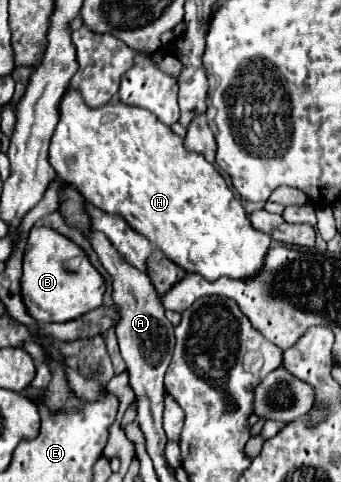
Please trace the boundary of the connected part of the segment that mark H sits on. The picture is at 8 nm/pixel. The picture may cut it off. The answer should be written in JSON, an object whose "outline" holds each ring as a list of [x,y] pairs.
{"outline":[[[70,91],[64,95],[62,99],[62,105],[60,105],[60,121],[56,125],[56,131],[52,135],[52,141],[50,141],[50,165],[54,167],[54,171],[58,173],[58,177],[62,177],[64,181],[70,181],[76,185],[76,189],[84,195],[86,201],[90,201],[94,207],[110,213],[110,215],[120,215],[128,225],[132,225],[134,231],[138,231],[140,235],[144,235],[150,243],[154,243],[170,261],[174,261],[178,267],[182,267],[184,271],[188,273],[196,273],[196,275],[202,275],[204,279],[208,281],[216,281],[220,277],[228,277],[228,279],[238,279],[238,281],[248,281],[252,277],[256,277],[260,271],[262,271],[262,263],[266,261],[266,253],[270,249],[270,235],[266,233],[260,233],[260,231],[254,231],[250,221],[248,221],[248,215],[244,211],[244,207],[240,205],[240,201],[236,199],[236,195],[228,189],[224,177],[218,173],[218,169],[208,163],[202,155],[198,153],[190,153],[184,149],[182,145],[182,139],[170,129],[166,127],[164,123],[158,121],[158,117],[154,117],[154,113],[150,113],[148,109],[142,109],[142,107],[130,107],[130,105],[124,105],[120,103],[118,99],[112,99],[110,103],[102,105],[102,107],[88,107],[80,93],[78,91]]]}

